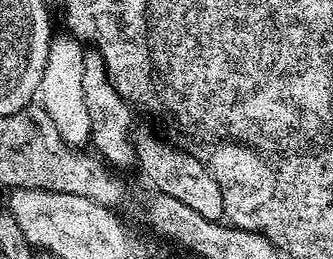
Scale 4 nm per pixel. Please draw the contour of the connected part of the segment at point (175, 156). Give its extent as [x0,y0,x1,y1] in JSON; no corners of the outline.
[133,125,225,222]

